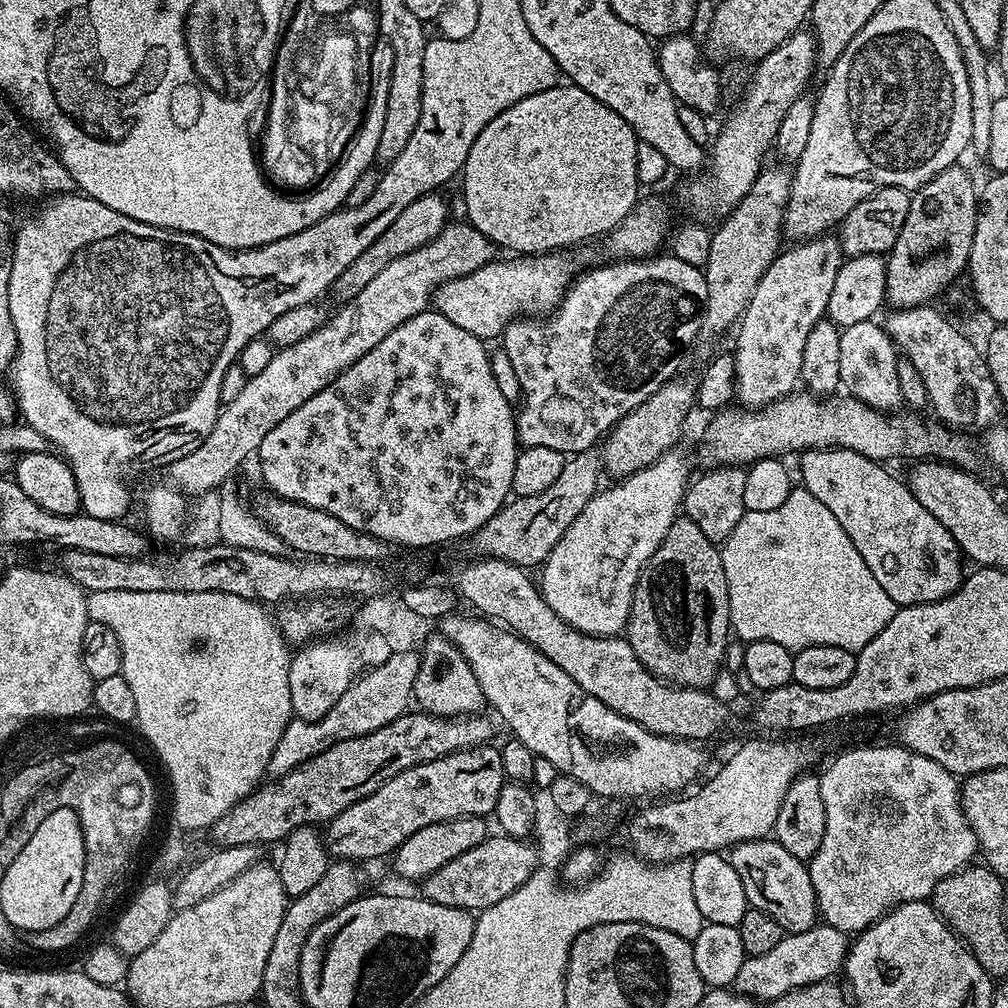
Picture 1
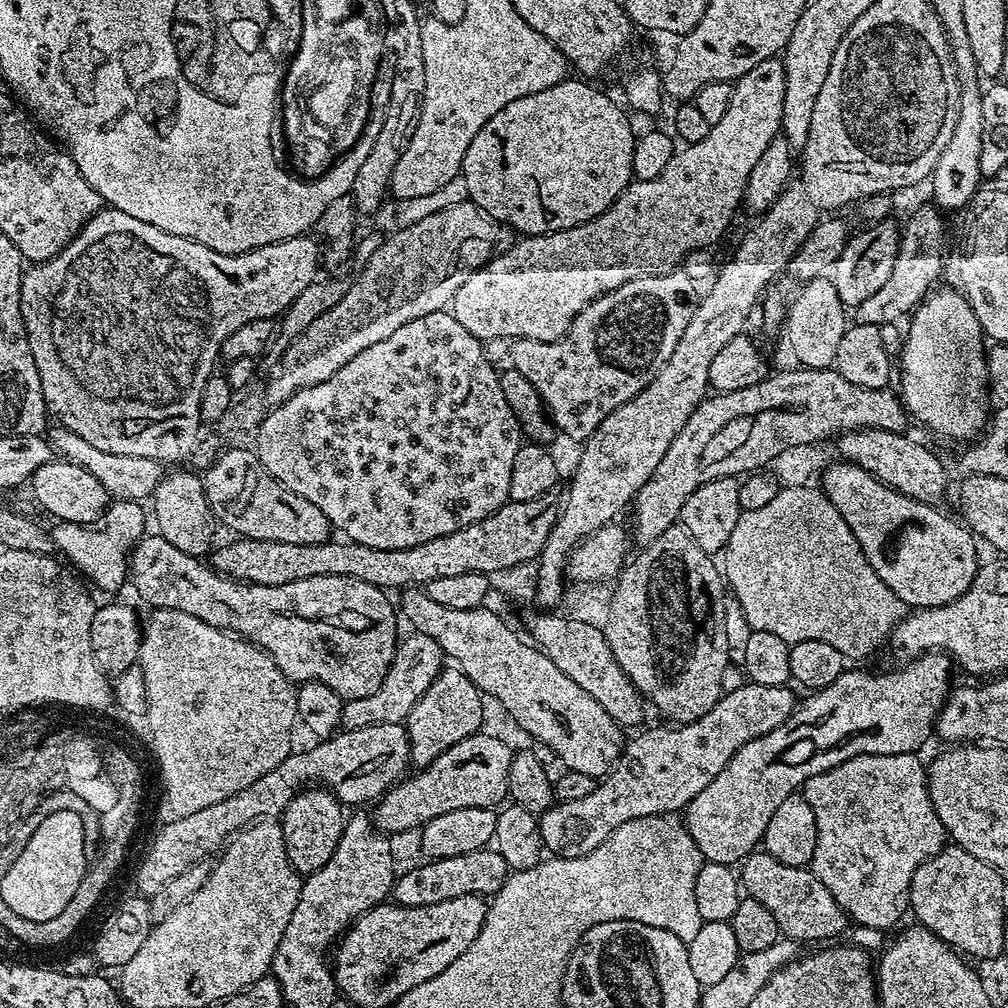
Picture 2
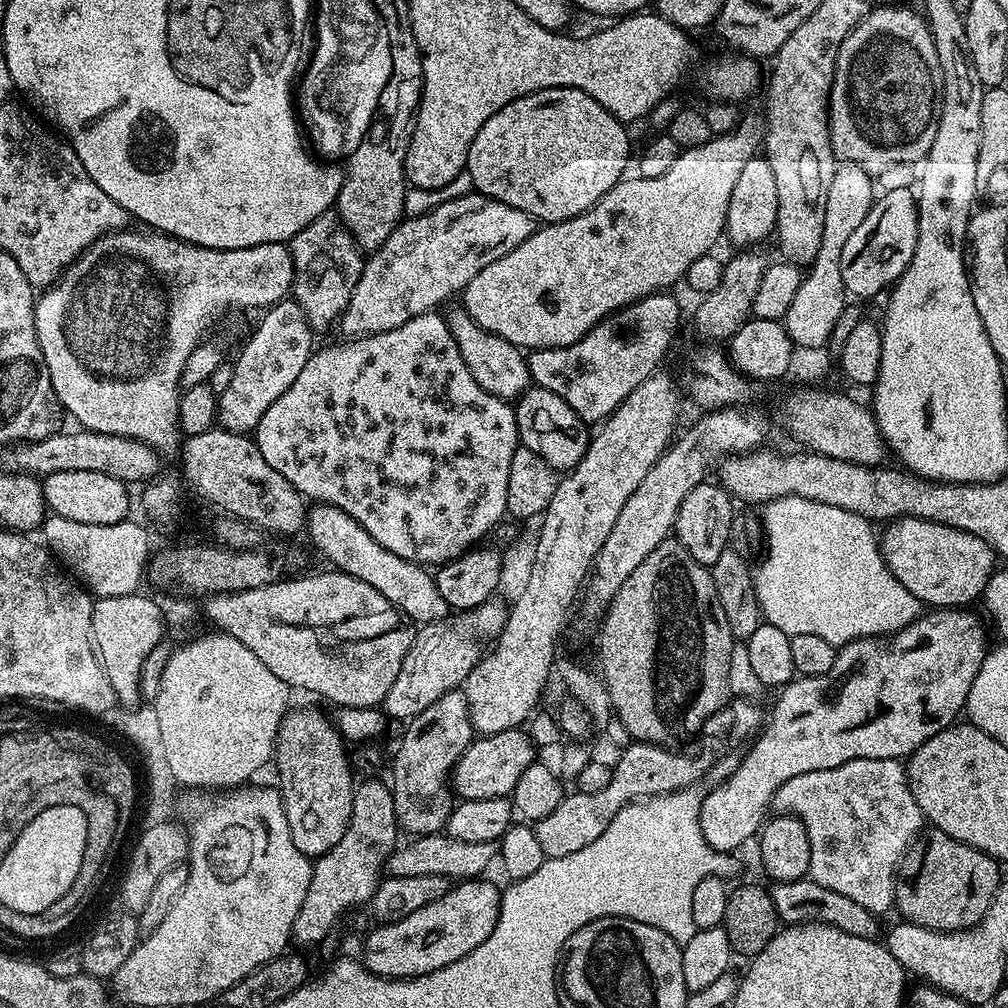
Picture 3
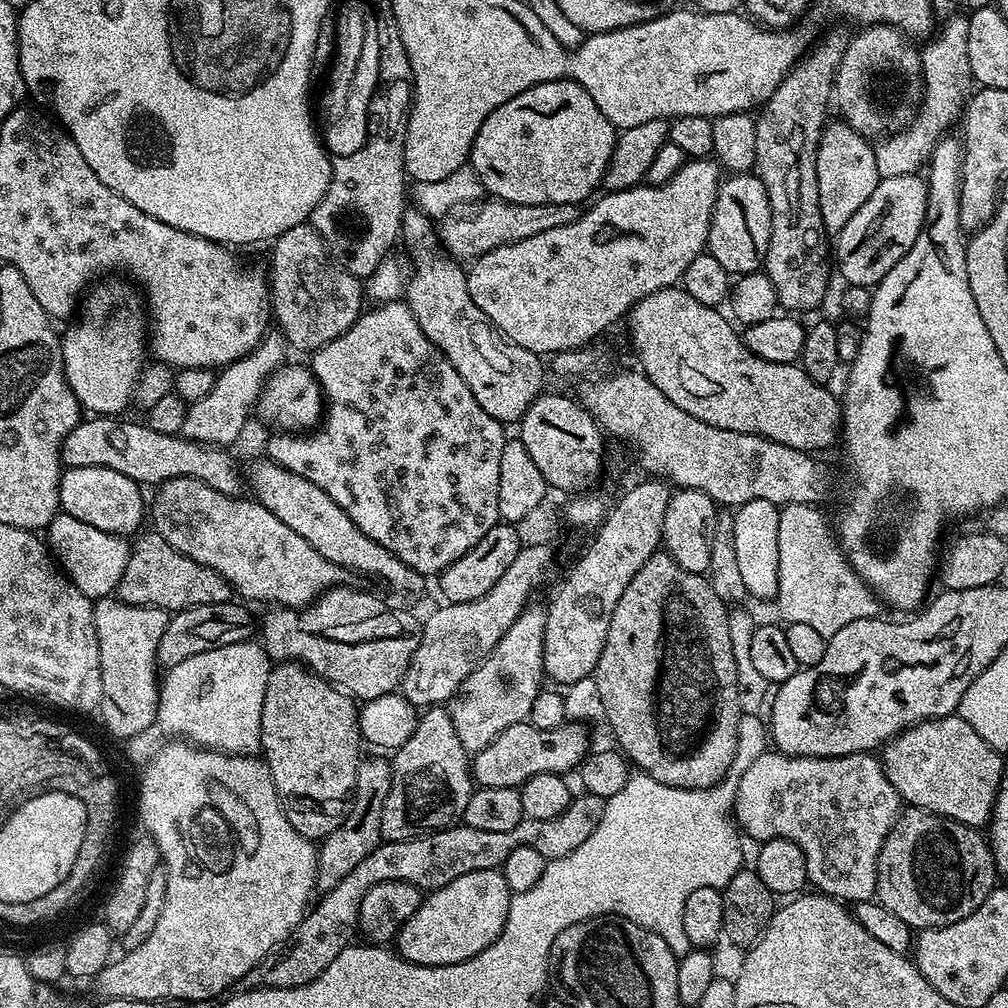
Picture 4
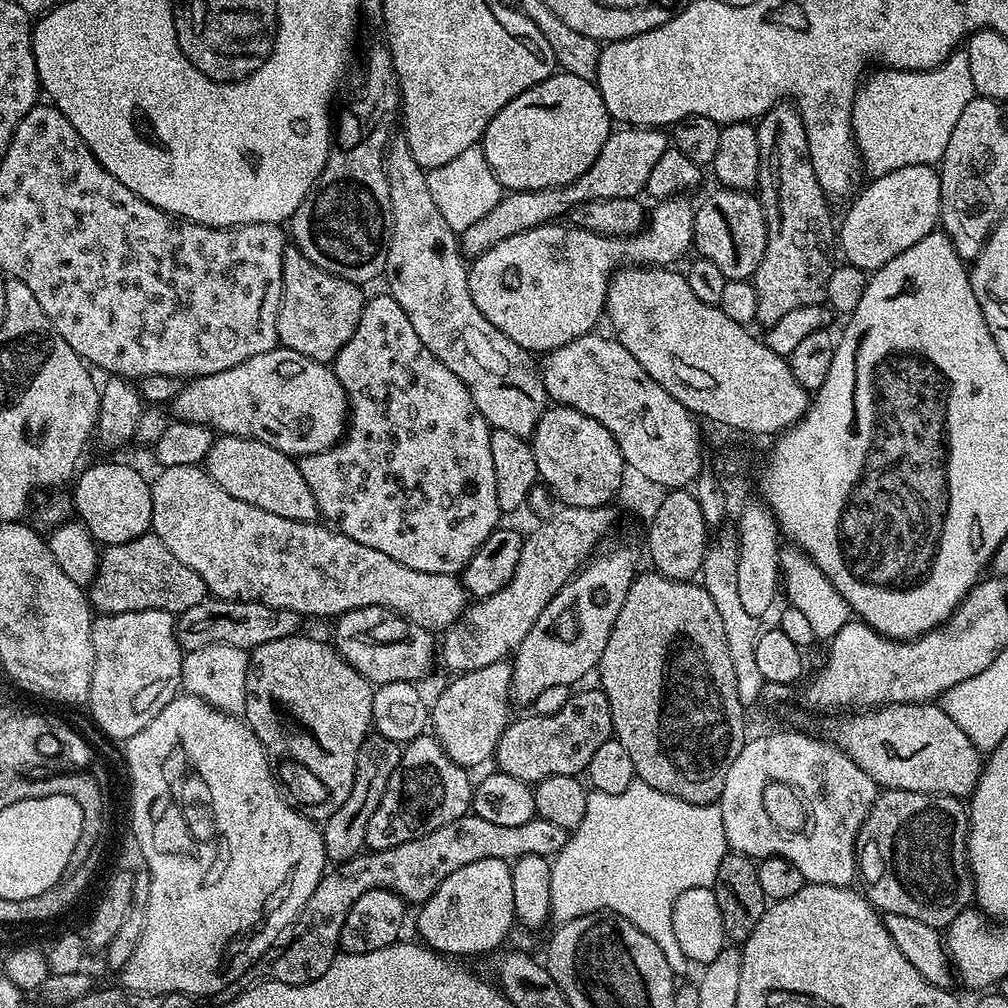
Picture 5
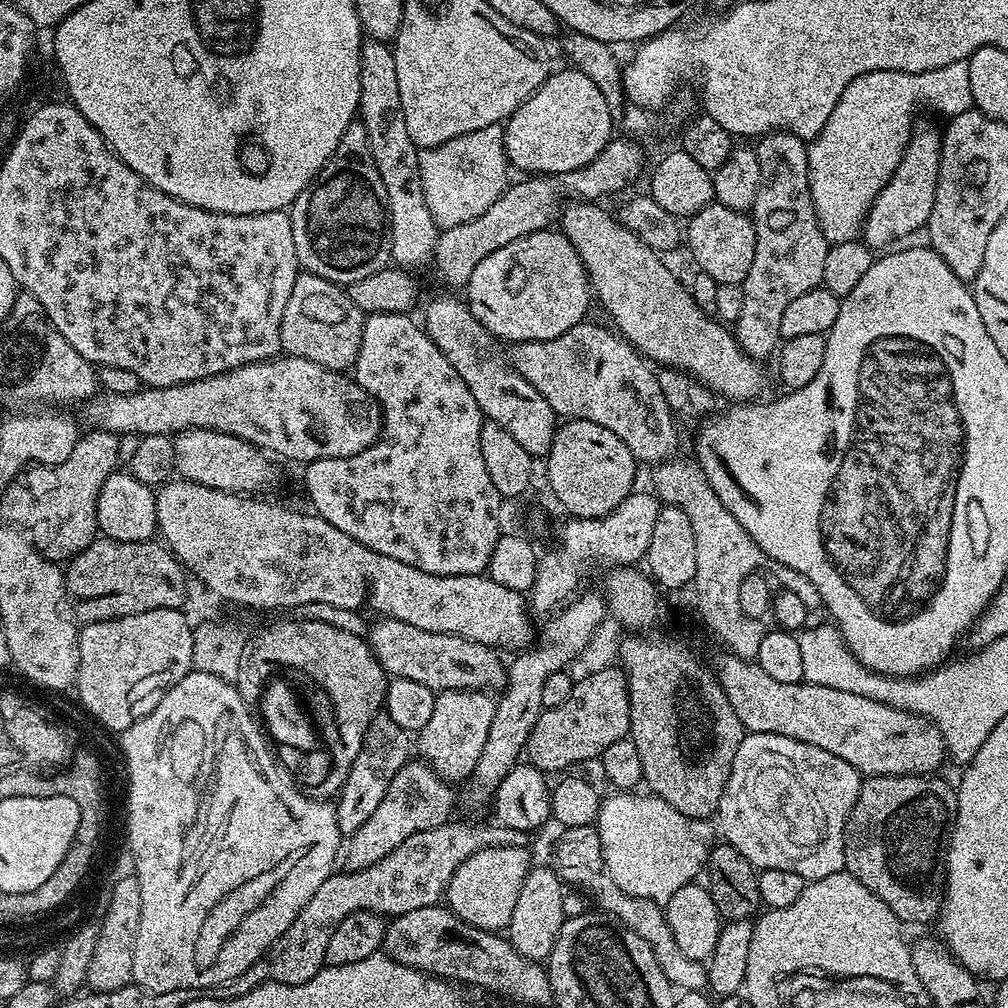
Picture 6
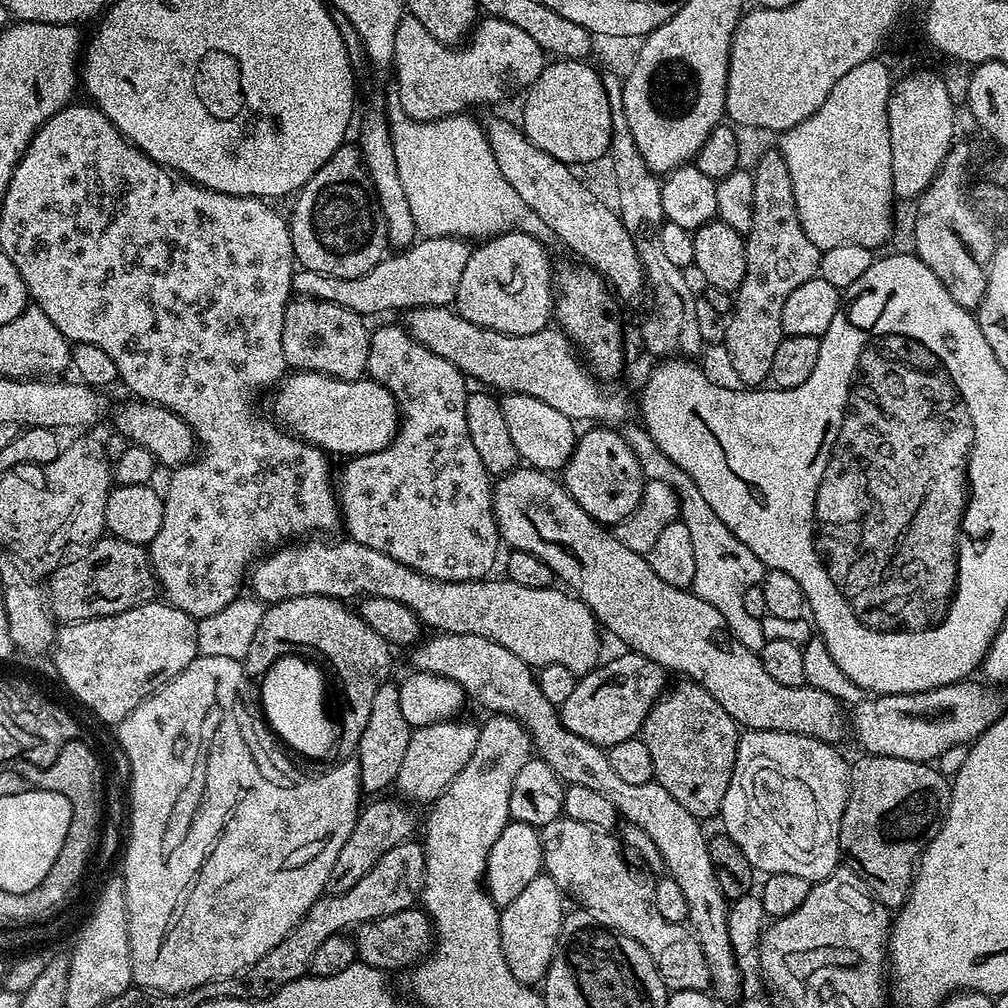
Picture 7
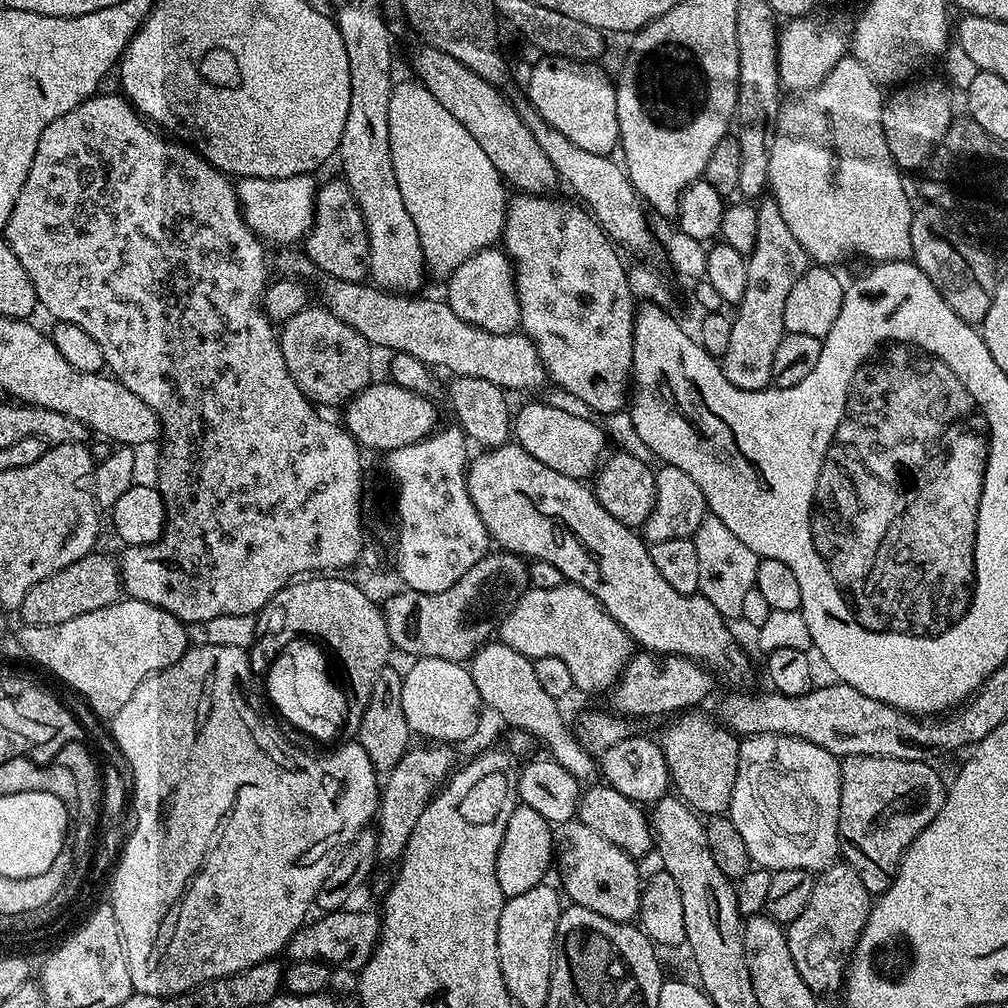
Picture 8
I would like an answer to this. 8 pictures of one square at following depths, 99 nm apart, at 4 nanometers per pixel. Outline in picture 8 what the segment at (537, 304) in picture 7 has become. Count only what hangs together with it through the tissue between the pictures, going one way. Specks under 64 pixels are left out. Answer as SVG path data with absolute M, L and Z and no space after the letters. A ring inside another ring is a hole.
M499 247L483 248L478 254L466 258L458 270L447 277L448 293L446 299L450 310L490 334L510 334L520 328L520 303L516 293L514 265L508 259L507 252Z

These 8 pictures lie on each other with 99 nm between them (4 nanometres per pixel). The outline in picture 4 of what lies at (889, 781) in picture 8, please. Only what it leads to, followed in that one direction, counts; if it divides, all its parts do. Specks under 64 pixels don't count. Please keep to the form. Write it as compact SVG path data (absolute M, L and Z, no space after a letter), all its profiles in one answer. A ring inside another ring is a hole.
M909 807L897 816L896 825L889 830L888 837L884 840L876 863L875 899L886 906L890 914L898 914L898 918L902 918L902 922L906 922L914 930L941 928L962 922L966 914L974 914L974 910L978 910L978 906L986 902L997 884L998 873L992 857L992 845L981 829L971 828L957 820L946 823L944 817L936 816L933 812Z

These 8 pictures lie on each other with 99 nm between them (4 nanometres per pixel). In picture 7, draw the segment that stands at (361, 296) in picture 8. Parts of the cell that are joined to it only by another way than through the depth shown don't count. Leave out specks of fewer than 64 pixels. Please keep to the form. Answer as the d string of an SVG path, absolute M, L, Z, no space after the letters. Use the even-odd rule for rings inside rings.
M448 306L409 308L406 316L408 333L414 339L422 342L426 350L434 350L434 354L446 358L446 362L453 364L465 377L476 379L480 383L477 385L487 386L500 394L530 394L530 398L554 406L554 410L566 414L573 422L596 420L592 422L620 426L629 419L628 411L631 408L633 411L633 401L632 404L628 401L626 393L601 382L588 371L572 341L559 327L549 326L534 334L502 334L462 318Z

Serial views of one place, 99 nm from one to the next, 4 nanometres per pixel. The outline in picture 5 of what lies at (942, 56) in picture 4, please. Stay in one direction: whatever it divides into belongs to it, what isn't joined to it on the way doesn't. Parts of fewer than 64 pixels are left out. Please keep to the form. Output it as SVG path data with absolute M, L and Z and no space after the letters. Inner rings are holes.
M957 50L943 64L924 72L876 71L880 72L857 87L852 103L852 139L860 151L863 171L875 178L915 164L935 165L950 131L947 123L940 123L957 120L976 96L967 51Z

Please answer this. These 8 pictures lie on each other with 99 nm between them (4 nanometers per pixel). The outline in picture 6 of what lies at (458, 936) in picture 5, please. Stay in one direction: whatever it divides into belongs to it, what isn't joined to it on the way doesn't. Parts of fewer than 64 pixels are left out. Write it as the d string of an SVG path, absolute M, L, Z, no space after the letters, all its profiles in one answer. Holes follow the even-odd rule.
M494 846L478 850L478 854L470 854L470 858L466 858L466 862L462 862L450 878L446 893L447 907L459 920L475 928L487 932L507 929L510 914L514 914L514 905L518 903L522 882L530 871L528 851L527 847Z

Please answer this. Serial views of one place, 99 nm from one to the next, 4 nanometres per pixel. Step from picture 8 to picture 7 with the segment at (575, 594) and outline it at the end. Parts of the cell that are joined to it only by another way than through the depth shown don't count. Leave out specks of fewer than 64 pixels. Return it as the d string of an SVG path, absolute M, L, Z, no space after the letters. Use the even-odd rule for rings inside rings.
M300 538L269 551L263 558L257 559L250 569L251 595L265 605L277 604L286 598L302 598L303 596L329 596L345 602L351 601L351 596L360 598L365 594L392 598L394 602L409 608L425 629L432 628L428 630L453 636L458 634L485 636L490 638L490 642L498 642L506 646L510 654L518 654L522 662L533 666L561 664L575 674L583 674L591 672L601 659L599 640L599 636L602 636L601 625L595 614L575 594L569 594L556 586L530 590L530 586L518 586L518 582L507 578L467 580L466 582L435 580L414 571L410 566L402 566L402 562L360 543L359 540L343 539L337 544L327 544L324 541L327 539L324 538Z

